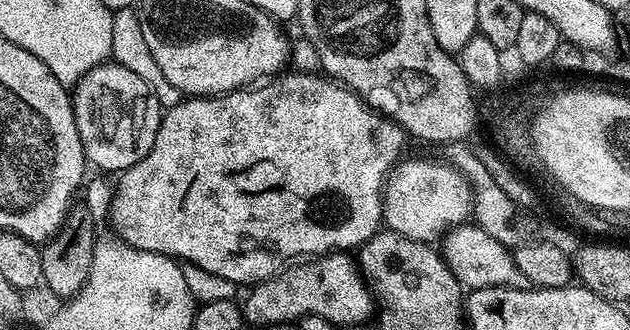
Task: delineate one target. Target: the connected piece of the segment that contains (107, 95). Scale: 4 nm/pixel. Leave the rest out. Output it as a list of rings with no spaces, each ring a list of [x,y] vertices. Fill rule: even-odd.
[[[115,63],[100,64],[80,79],[72,96],[75,125],[78,126],[78,135],[82,140],[85,160],[91,166],[96,165],[104,170],[101,171],[104,173],[112,173],[108,171],[120,173],[149,155],[161,125],[164,108],[152,87],[142,80],[138,73],[133,73],[130,69]]]

